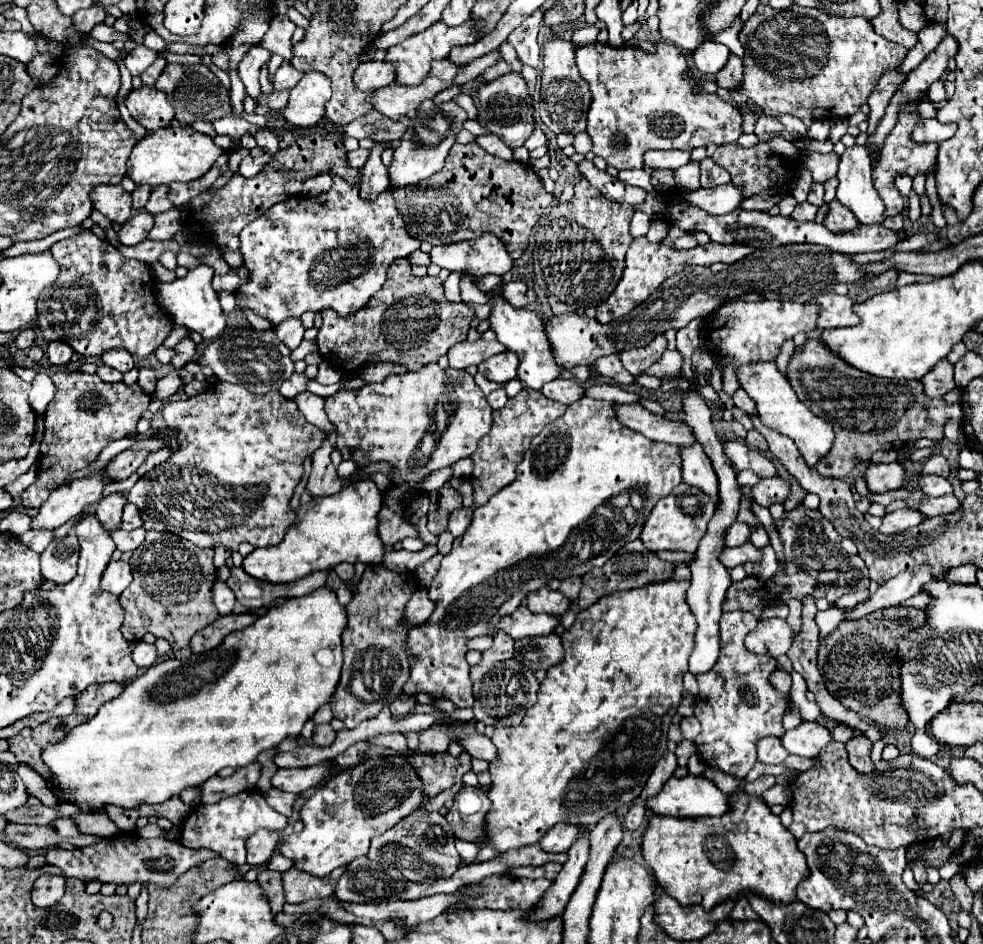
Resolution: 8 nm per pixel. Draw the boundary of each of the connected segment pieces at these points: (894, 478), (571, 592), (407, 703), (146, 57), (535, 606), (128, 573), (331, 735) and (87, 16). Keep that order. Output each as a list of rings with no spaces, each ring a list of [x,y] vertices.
[[[898,462],[892,464],[870,464],[864,470],[864,480],[870,492],[888,492],[898,490],[904,482],[904,468]]]
[[[578,576],[564,580],[564,582],[562,582],[562,586],[560,586],[560,590],[562,590],[570,600],[576,600],[576,598],[578,598],[580,588],[582,588],[582,580],[580,580]]]
[[[402,694],[402,696],[398,696],[398,698],[390,704],[390,712],[392,712],[394,718],[404,718],[404,716],[410,714],[410,710],[412,710],[414,706],[416,706],[416,700],[414,700],[412,696]]]
[[[136,44],[136,46],[128,52],[124,64],[126,64],[126,68],[132,72],[132,76],[140,76],[140,74],[154,62],[154,58],[156,58],[156,52],[154,52],[154,50]]]
[[[542,586],[536,592],[530,592],[530,596],[526,598],[526,606],[534,612],[534,614],[552,614],[552,616],[562,616],[564,612],[568,612],[570,608],[570,600],[558,592],[552,590],[550,586]]]
[[[112,560],[108,564],[108,568],[104,570],[104,576],[102,576],[102,590],[104,592],[110,592],[110,594],[116,594],[120,596],[126,586],[130,586],[132,582],[132,570],[130,570],[130,564],[122,562],[122,560]]]
[[[320,724],[314,728],[314,736],[312,736],[312,742],[316,746],[330,746],[336,738],[336,732],[330,724]]]
[[[90,6],[90,8],[82,10],[82,12],[76,12],[76,14],[72,16],[72,24],[74,24],[74,28],[76,28],[78,32],[88,34],[96,24],[102,24],[104,18],[106,18],[104,8],[100,8],[100,6]]]

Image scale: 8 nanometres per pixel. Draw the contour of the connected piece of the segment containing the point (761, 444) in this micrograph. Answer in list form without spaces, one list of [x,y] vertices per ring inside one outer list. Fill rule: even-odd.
[[[750,430],[748,432],[748,444],[754,446],[754,448],[758,448],[760,452],[768,452],[768,444],[766,444],[764,436],[758,430]]]

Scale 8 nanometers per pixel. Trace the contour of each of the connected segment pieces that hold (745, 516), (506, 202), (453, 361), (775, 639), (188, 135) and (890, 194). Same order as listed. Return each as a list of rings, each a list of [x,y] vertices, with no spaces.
[[[742,496],[742,504],[740,504],[738,520],[740,520],[740,522],[746,522],[748,526],[752,526],[752,524],[756,524],[756,522],[758,522],[758,520],[756,520],[756,516],[752,514],[752,510],[750,510],[750,500],[748,500],[748,498],[744,498],[744,496]]]
[[[454,144],[446,164],[440,172],[422,184],[410,188],[392,188],[398,214],[406,230],[416,240],[436,244],[456,244],[462,240],[476,240],[484,232],[496,234],[508,254],[518,260],[528,248],[528,238],[538,218],[550,208],[552,194],[548,194],[530,164],[506,162],[474,144]]]
[[[464,340],[464,342],[458,342],[454,348],[450,348],[450,352],[446,356],[448,356],[452,368],[464,370],[468,366],[478,366],[482,360],[486,360],[494,354],[500,354],[500,352],[506,352],[506,348],[498,340],[492,340],[492,342],[478,340],[474,344]]]
[[[768,618],[760,620],[758,626],[746,636],[746,648],[756,654],[766,656],[780,656],[786,654],[792,646],[792,630],[786,624],[786,620],[780,618]]]
[[[190,126],[164,128],[148,134],[146,138],[142,138],[140,144],[134,146],[128,158],[128,176],[134,184],[148,184],[148,186],[190,182],[206,174],[220,154],[222,154],[222,148],[218,148],[210,136],[194,132]]]
[[[908,104],[904,112],[900,112],[898,116],[898,124],[896,128],[892,130],[892,134],[886,138],[882,150],[880,150],[880,162],[876,162],[874,170],[872,170],[872,182],[874,182],[874,188],[878,192],[878,196],[882,198],[884,206],[886,206],[886,216],[896,216],[902,212],[902,194],[896,190],[894,186],[894,178],[898,174],[910,174],[910,176],[916,176],[918,172],[928,172],[928,170],[934,170],[936,168],[936,154],[938,154],[938,144],[914,144],[910,140],[910,134],[912,134],[912,128],[914,124],[918,122],[918,114],[914,112],[918,104]]]

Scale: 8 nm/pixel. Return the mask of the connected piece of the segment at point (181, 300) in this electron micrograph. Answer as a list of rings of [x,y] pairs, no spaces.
[[[198,266],[188,270],[188,274],[184,278],[176,278],[174,282],[164,282],[158,284],[158,304],[170,314],[170,318],[178,324],[178,326],[186,326],[188,330],[198,332],[204,340],[214,340],[218,338],[224,328],[226,328],[226,316],[220,308],[218,302],[218,294],[212,288],[212,276],[214,270],[210,266]]]

